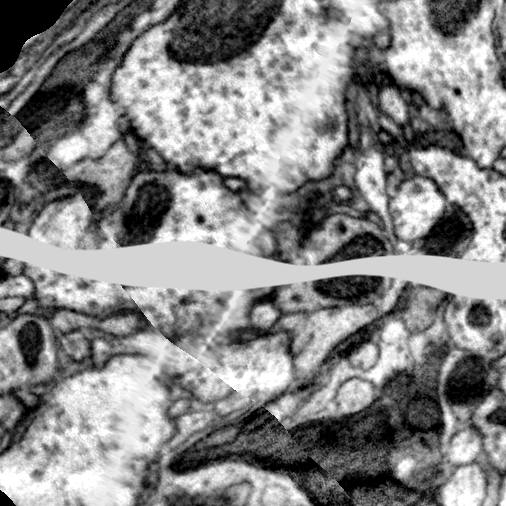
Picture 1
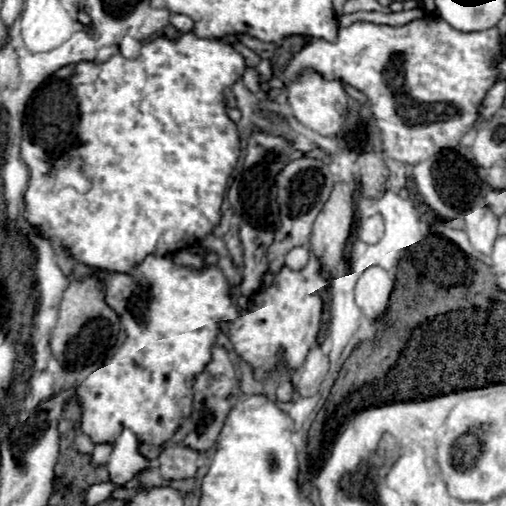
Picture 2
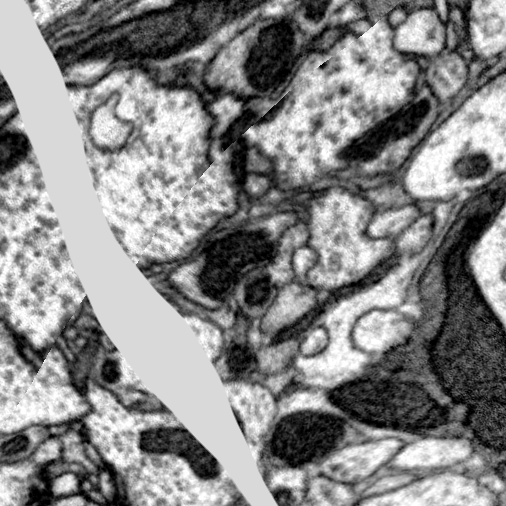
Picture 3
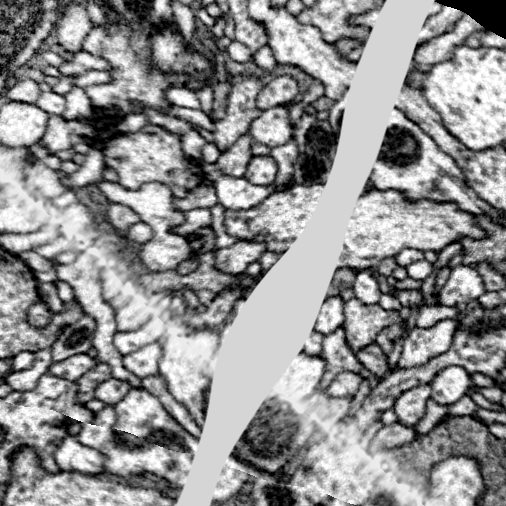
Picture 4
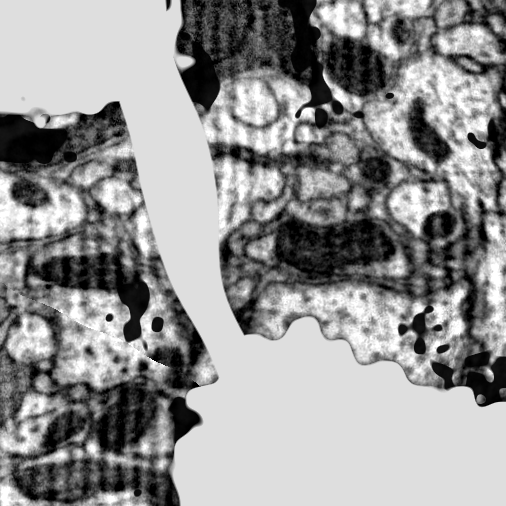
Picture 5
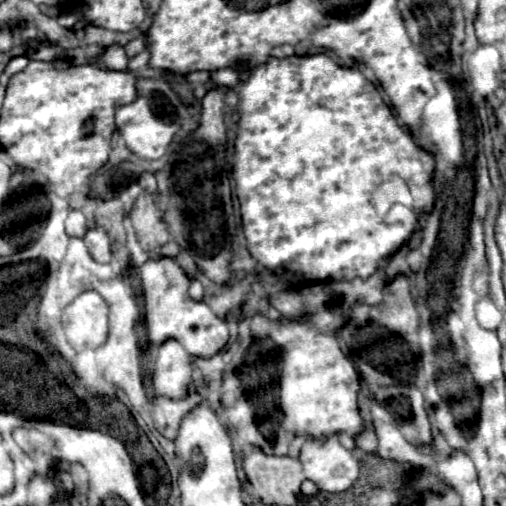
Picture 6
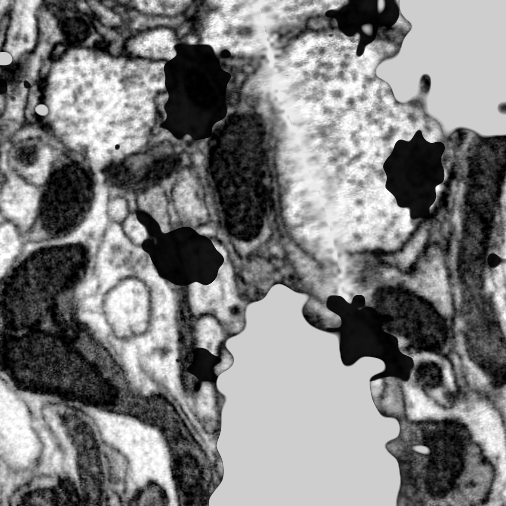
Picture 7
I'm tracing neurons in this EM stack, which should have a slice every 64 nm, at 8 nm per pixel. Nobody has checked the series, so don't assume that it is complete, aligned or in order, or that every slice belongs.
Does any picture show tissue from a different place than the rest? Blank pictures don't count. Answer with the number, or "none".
4

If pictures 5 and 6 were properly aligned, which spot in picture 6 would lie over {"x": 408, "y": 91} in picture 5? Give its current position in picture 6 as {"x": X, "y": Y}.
{"x": 35, "y": 154}

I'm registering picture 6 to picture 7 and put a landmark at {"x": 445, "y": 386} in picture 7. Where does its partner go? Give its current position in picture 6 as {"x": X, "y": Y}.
{"x": 412, "y": 412}

